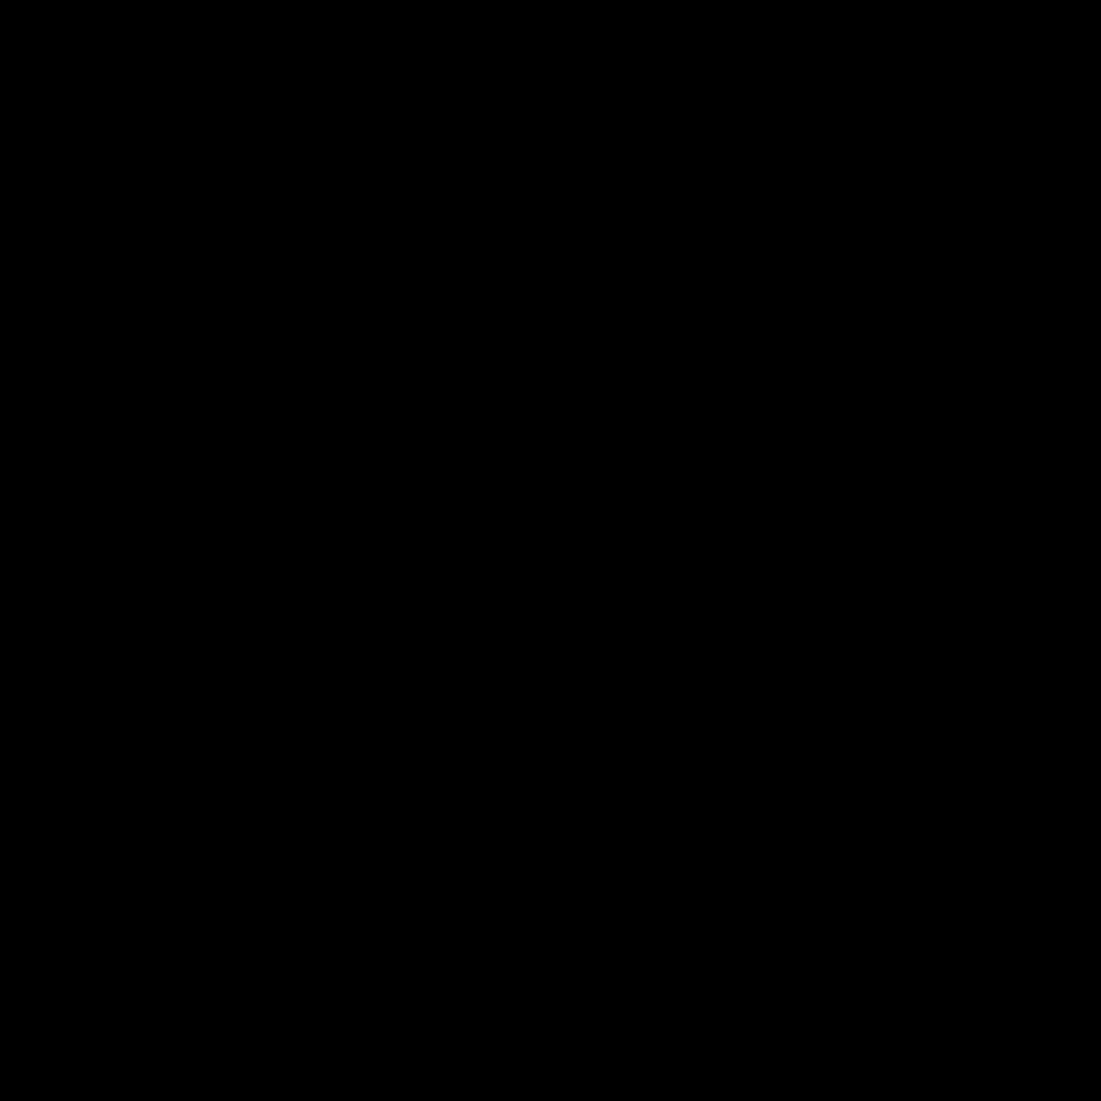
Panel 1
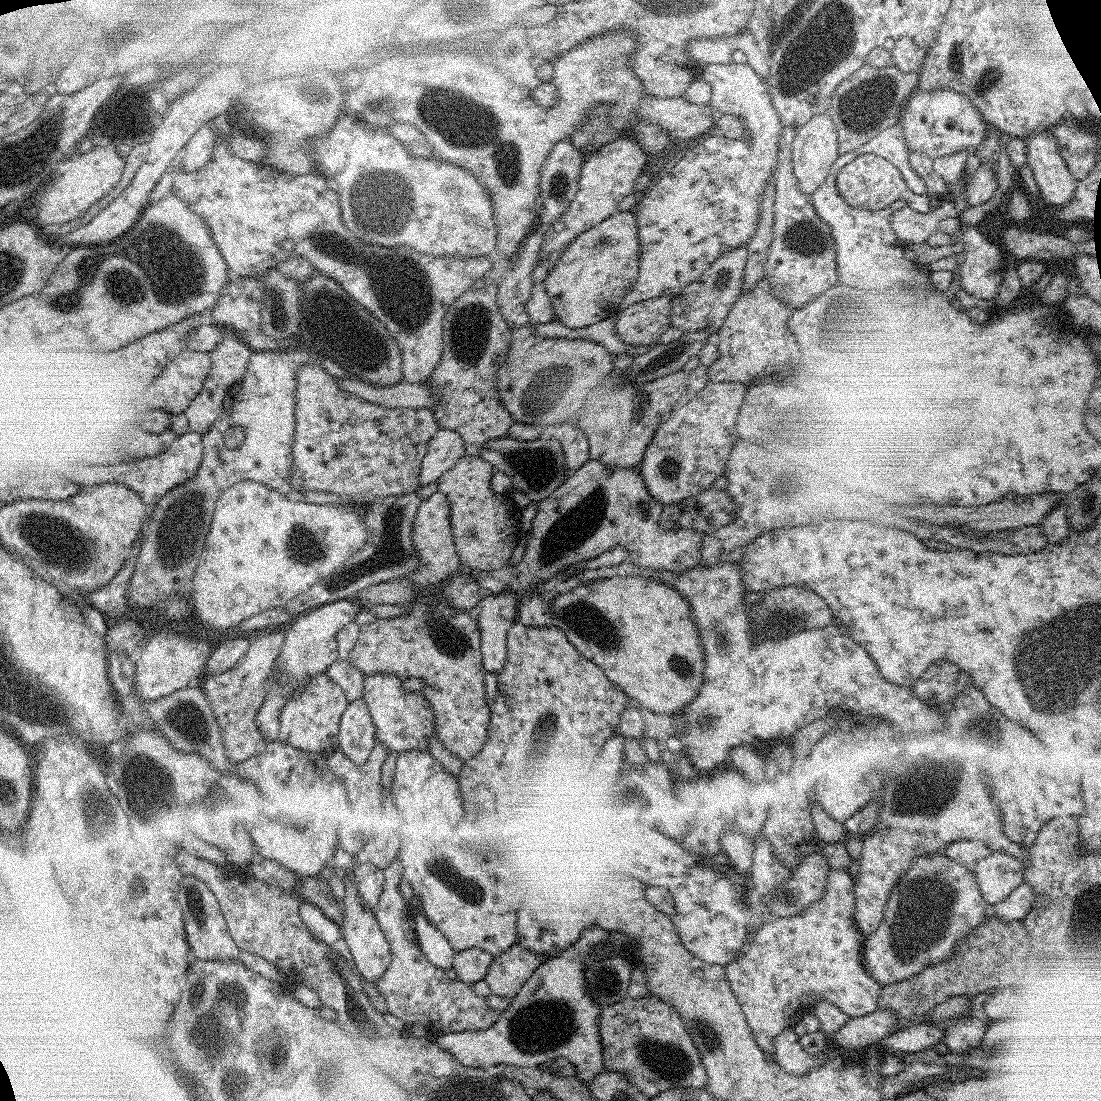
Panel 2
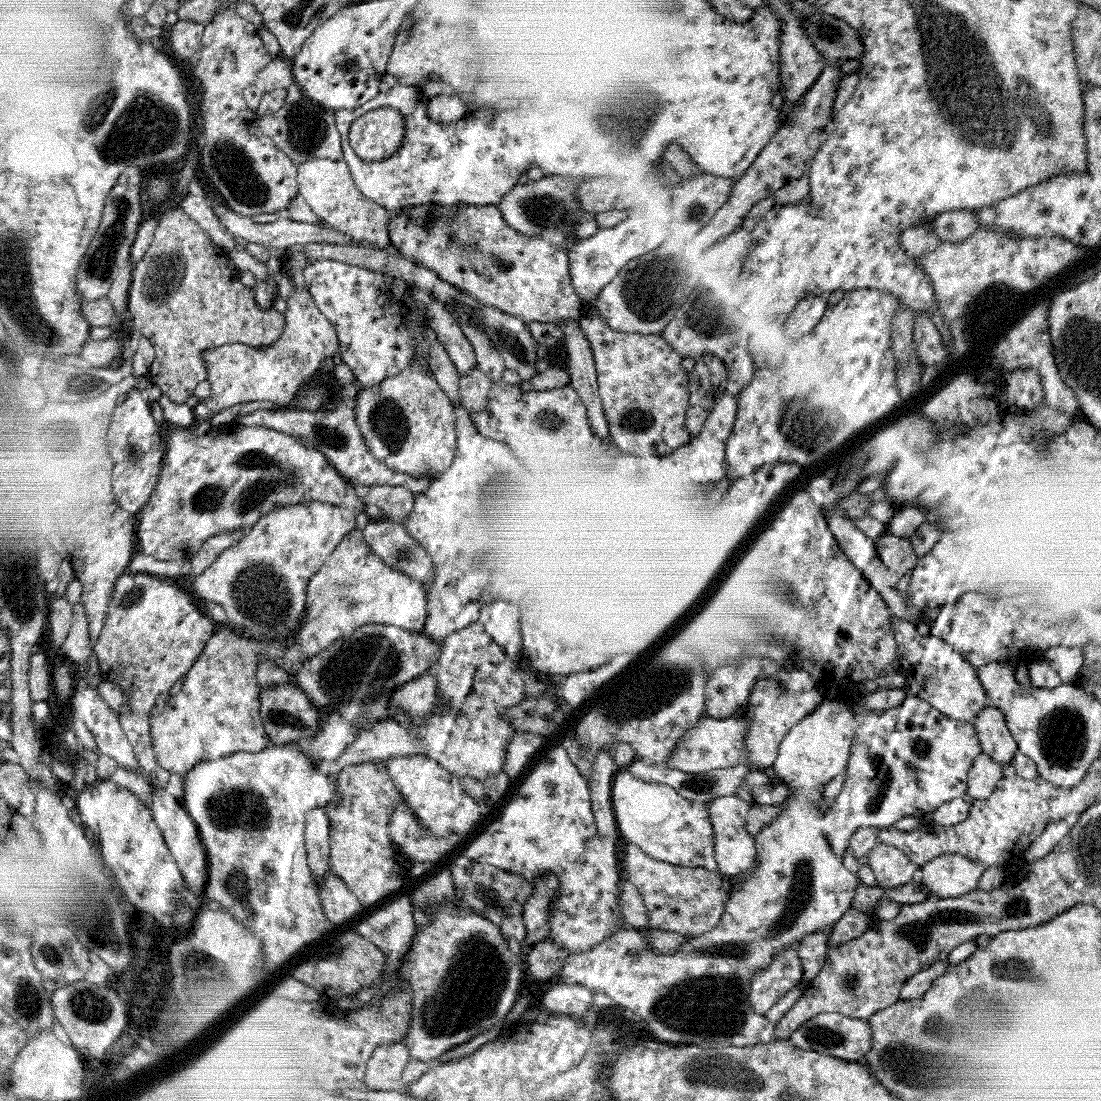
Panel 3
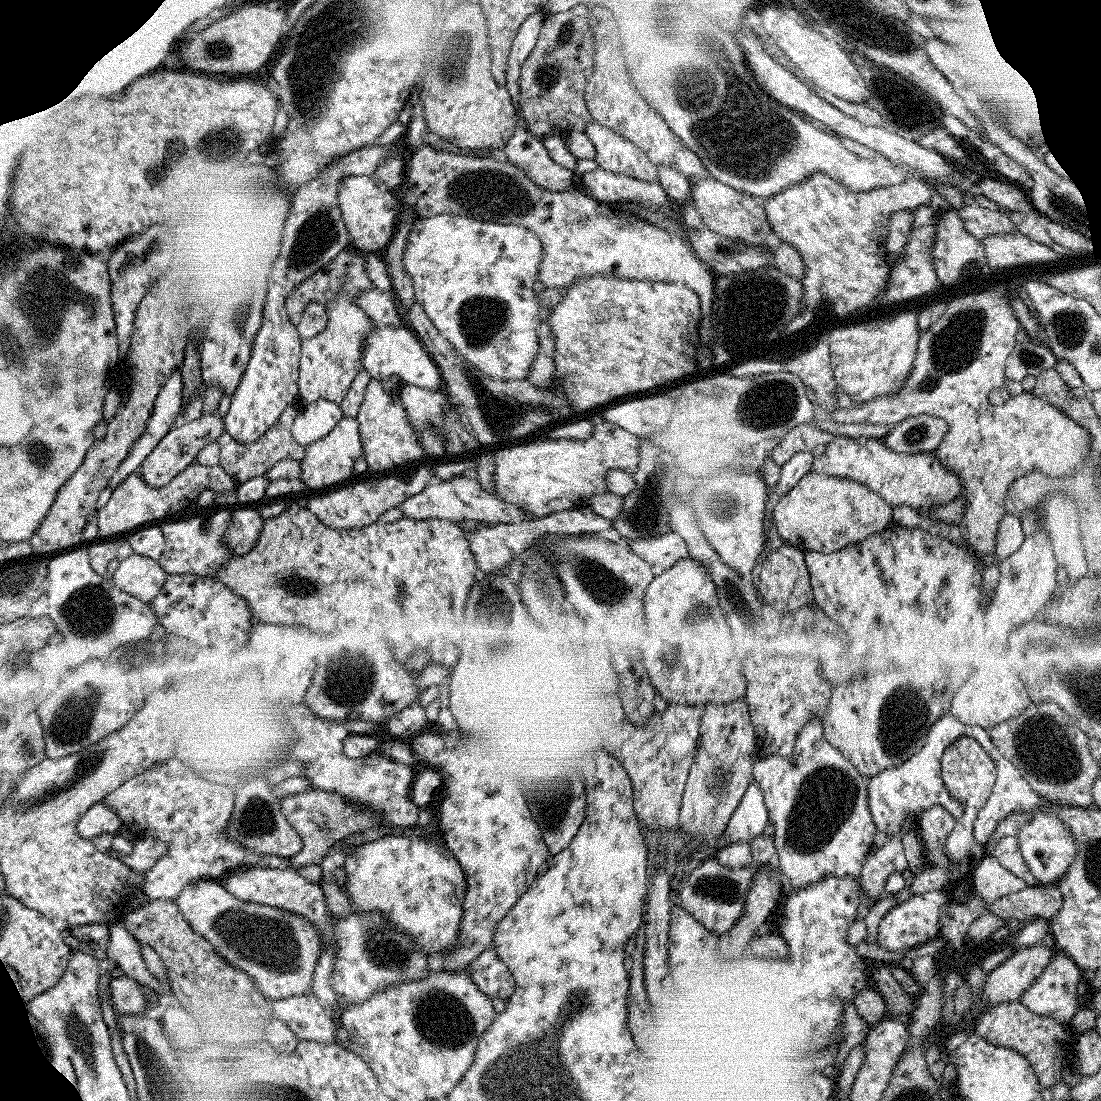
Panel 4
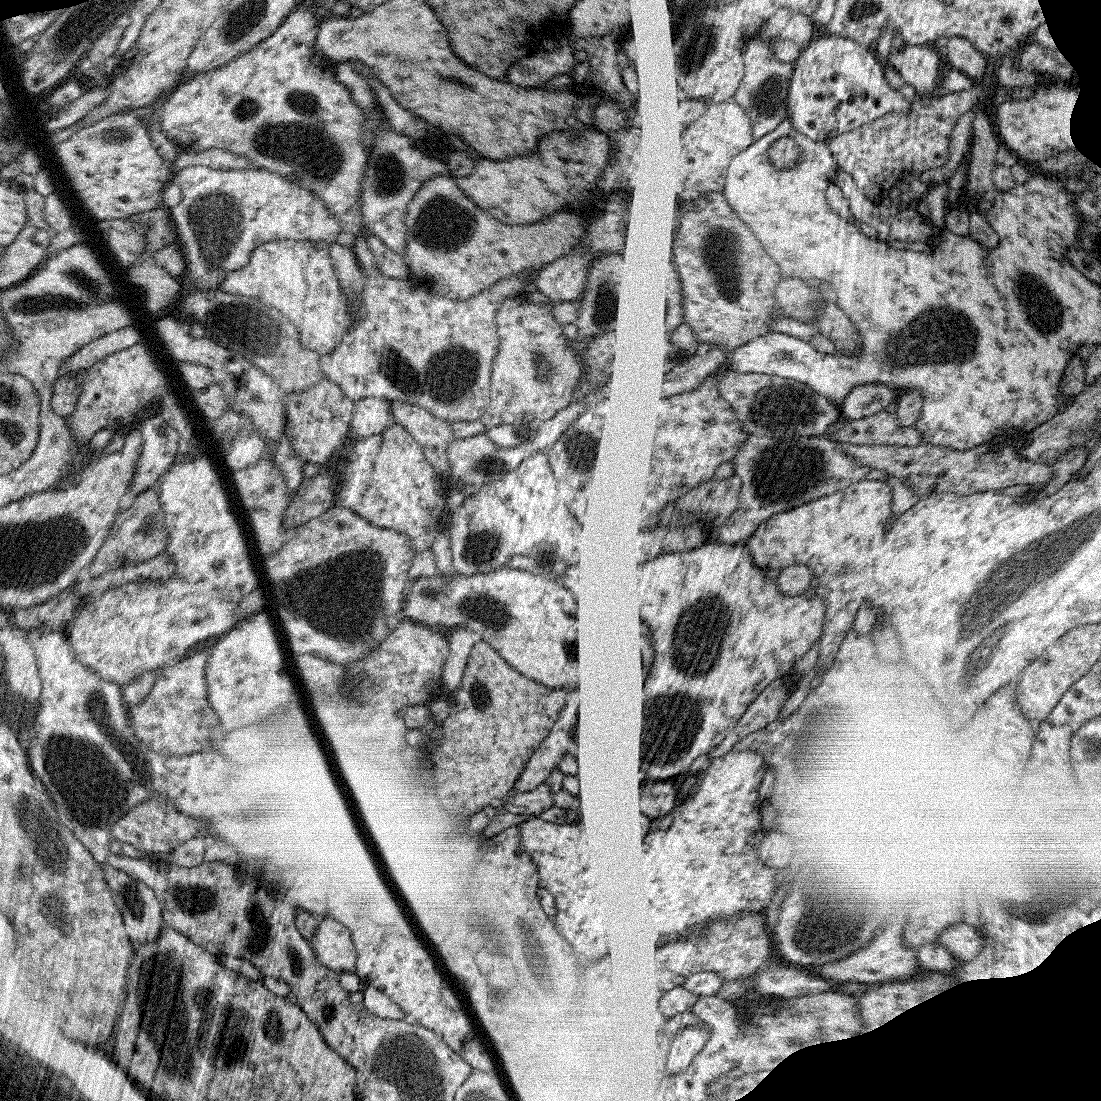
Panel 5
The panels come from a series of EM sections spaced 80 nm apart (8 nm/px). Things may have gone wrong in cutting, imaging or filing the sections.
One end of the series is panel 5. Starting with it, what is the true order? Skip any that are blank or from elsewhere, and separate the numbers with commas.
5, 3, 2, 4

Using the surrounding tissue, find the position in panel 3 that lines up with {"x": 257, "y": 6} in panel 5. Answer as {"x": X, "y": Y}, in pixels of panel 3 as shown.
{"x": 132, "y": 451}

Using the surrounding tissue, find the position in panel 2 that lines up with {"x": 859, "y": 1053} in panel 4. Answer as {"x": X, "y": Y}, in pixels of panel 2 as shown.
{"x": 1091, "y": 339}

